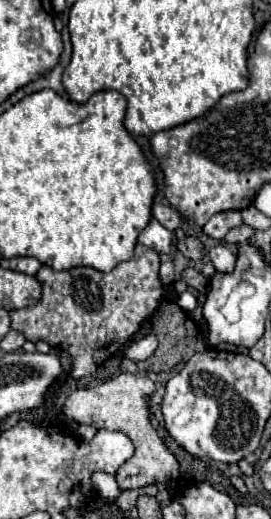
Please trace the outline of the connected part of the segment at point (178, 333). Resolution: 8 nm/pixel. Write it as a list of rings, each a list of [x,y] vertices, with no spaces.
[[[164,301],[154,319],[156,337],[160,347],[152,357],[138,363],[140,371],[146,373],[170,373],[180,363],[186,363],[196,351],[202,349],[196,337],[196,327],[190,317],[172,301]]]

